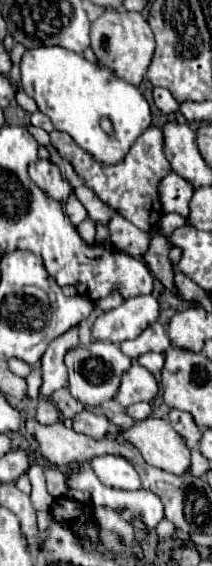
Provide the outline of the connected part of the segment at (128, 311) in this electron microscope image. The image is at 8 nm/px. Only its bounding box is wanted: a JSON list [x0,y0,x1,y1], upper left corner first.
[93,296,159,344]

